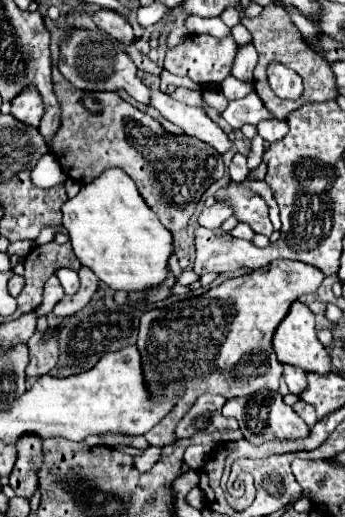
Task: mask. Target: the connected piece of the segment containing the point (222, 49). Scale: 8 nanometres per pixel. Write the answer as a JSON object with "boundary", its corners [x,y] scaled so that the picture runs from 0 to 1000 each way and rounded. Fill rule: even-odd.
{"boundary":[[[559,66],[559,70],[548,70],[548,77],[525,81],[519,89],[507,89],[484,101],[472,128],[496,143],[542,147],[571,162],[635,162],[652,147],[664,147],[681,101],[687,101],[687,85],[670,66],[652,74],[617,74],[606,66]]]}

